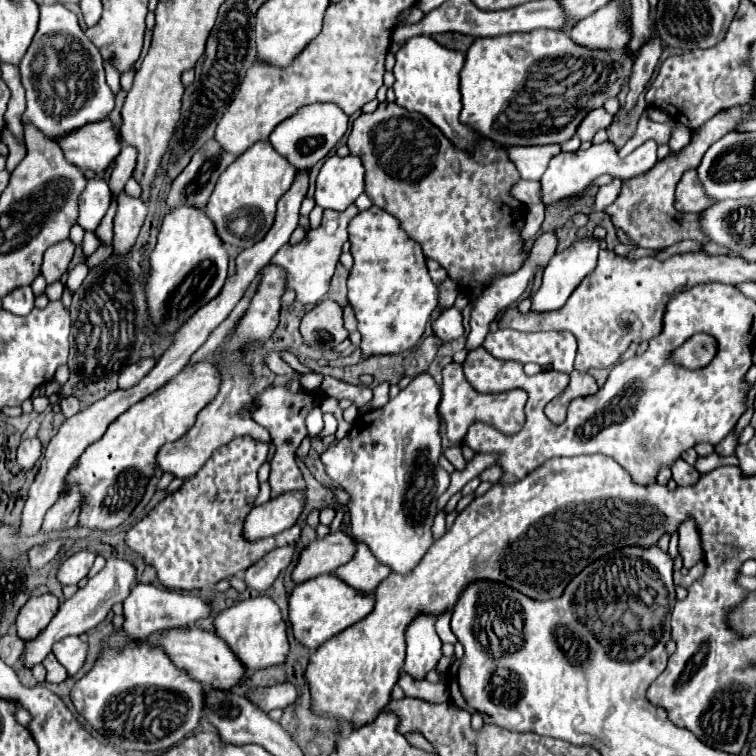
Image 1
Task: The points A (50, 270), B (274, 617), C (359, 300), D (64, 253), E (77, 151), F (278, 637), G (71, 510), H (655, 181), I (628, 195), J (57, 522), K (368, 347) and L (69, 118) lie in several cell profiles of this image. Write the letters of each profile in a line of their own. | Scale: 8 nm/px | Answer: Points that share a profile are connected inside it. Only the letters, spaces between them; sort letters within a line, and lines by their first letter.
A D
B F
C K
E
G J
H I
L

